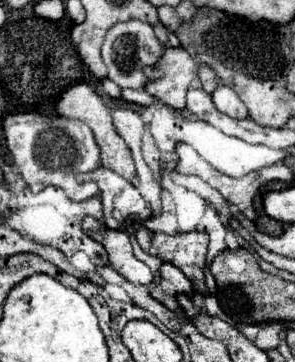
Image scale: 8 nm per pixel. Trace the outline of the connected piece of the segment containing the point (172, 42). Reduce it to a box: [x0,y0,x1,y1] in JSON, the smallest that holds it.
[154,24,180,48]

